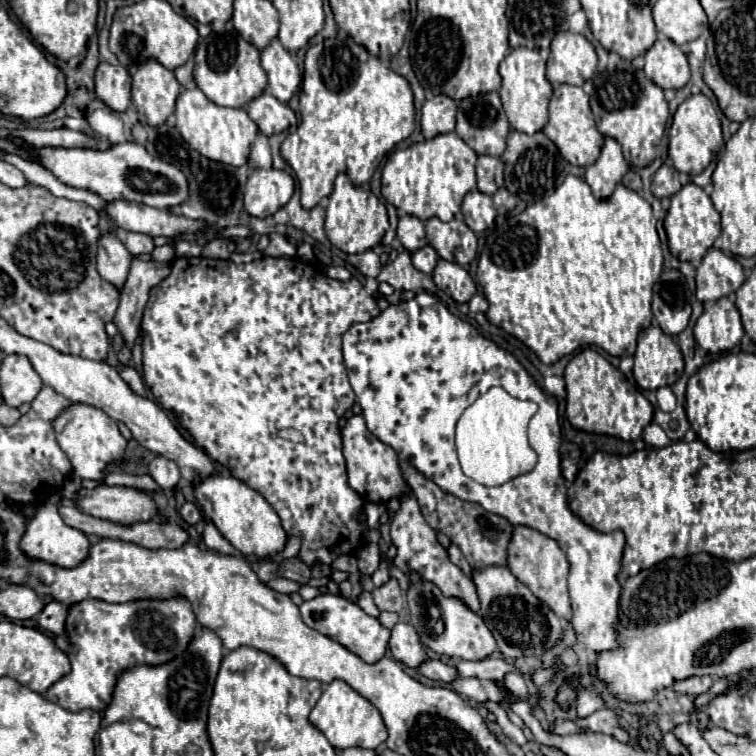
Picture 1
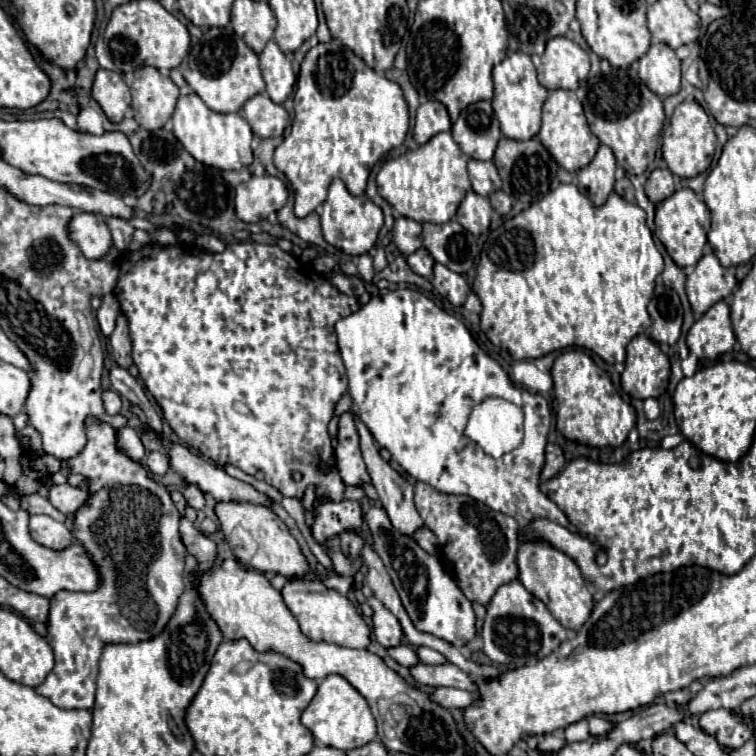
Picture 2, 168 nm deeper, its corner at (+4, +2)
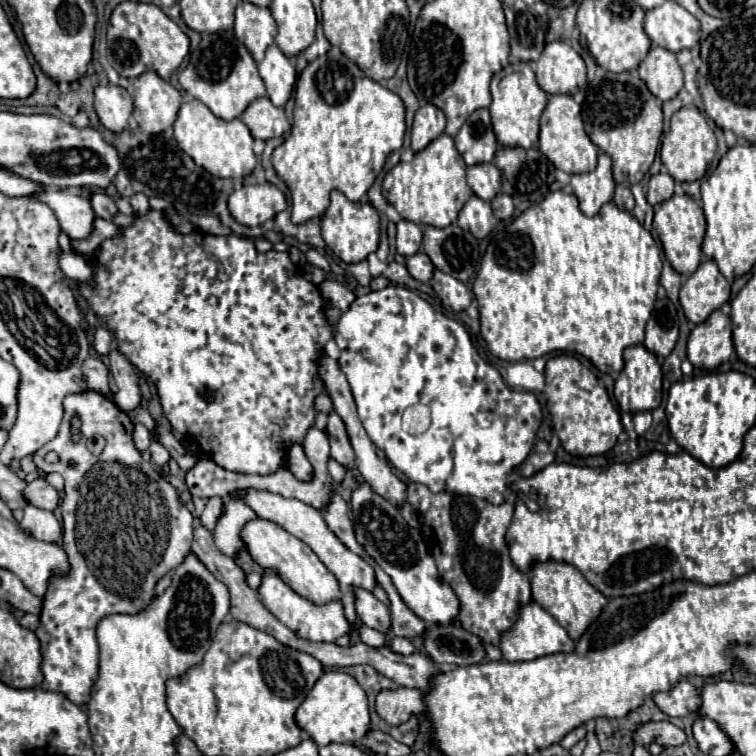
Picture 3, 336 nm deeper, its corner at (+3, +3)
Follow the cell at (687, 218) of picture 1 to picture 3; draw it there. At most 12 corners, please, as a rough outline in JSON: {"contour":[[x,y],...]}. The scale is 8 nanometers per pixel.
{"contour":[[688,195],[654,211],[664,255],[680,275],[702,261],[706,219]]}

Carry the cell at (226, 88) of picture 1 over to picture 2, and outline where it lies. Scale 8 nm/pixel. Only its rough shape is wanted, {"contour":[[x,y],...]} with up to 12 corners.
{"contour":[[235,34],[191,48],[185,80],[215,112],[265,90],[257,54]]}

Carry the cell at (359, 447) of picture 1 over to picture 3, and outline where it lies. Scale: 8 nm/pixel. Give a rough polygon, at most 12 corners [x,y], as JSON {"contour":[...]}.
{"contour":[[328,413],[326,435],[330,455],[352,467],[354,451],[344,423]]}

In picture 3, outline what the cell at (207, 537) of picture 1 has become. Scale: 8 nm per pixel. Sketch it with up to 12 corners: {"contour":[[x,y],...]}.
{"contour":[[210,497],[200,521],[212,531],[222,515],[222,499]]}

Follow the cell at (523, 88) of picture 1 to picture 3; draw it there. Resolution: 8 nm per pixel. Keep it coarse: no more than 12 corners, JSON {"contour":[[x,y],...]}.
{"contour":[[528,63],[492,77],[490,117],[500,145],[538,141],[548,95]]}

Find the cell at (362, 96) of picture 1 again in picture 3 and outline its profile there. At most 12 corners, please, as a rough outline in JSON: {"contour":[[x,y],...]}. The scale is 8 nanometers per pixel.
{"contour":[[338,47],[296,82],[272,153],[292,221],[360,201],[404,103]]}

